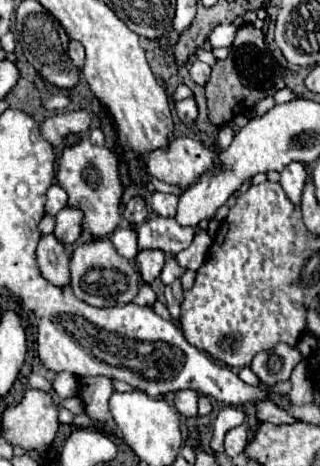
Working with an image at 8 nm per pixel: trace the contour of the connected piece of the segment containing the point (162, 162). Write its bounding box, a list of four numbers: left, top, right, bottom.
[147,137,217,187]

